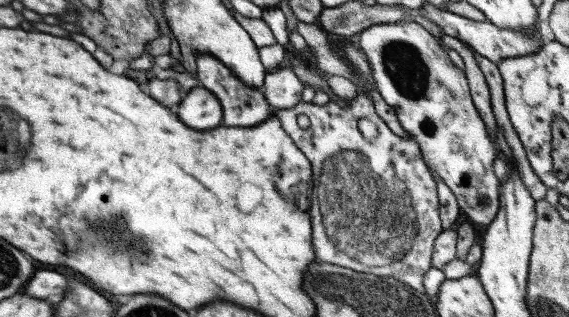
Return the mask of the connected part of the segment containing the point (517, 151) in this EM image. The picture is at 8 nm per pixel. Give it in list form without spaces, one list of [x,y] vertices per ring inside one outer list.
[[[458,39],[466,49],[470,49],[472,53],[472,59],[476,63],[476,67],[480,69],[482,77],[484,77],[484,83],[488,87],[488,101],[490,101],[490,109],[492,109],[492,115],[496,119],[496,125],[502,127],[504,131],[504,139],[508,143],[508,147],[512,149],[512,157],[514,157],[514,165],[518,167],[518,175],[520,175],[520,181],[524,185],[524,189],[530,193],[530,197],[534,201],[544,201],[544,195],[546,195],[546,189],[542,183],[540,183],[540,177],[534,173],[534,169],[526,163],[526,155],[524,155],[524,149],[518,141],[518,135],[510,123],[510,117],[508,117],[508,111],[506,111],[506,99],[504,99],[504,79],[498,71],[498,65],[492,63],[490,59],[482,57],[480,53],[476,53],[466,41]]]

